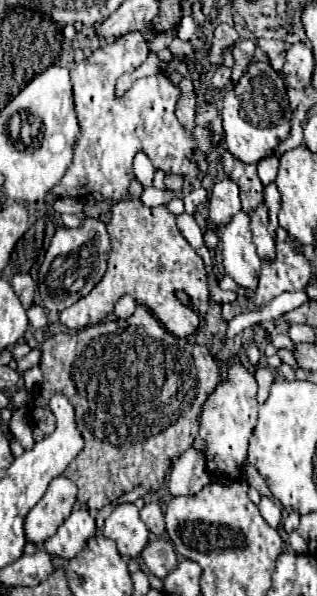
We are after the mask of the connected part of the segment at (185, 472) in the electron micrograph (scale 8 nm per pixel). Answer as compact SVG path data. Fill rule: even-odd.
M189 448L173 464L171 478L169 478L169 492L171 492L171 496L195 494L209 482L211 482L211 476L207 474L203 454Z

